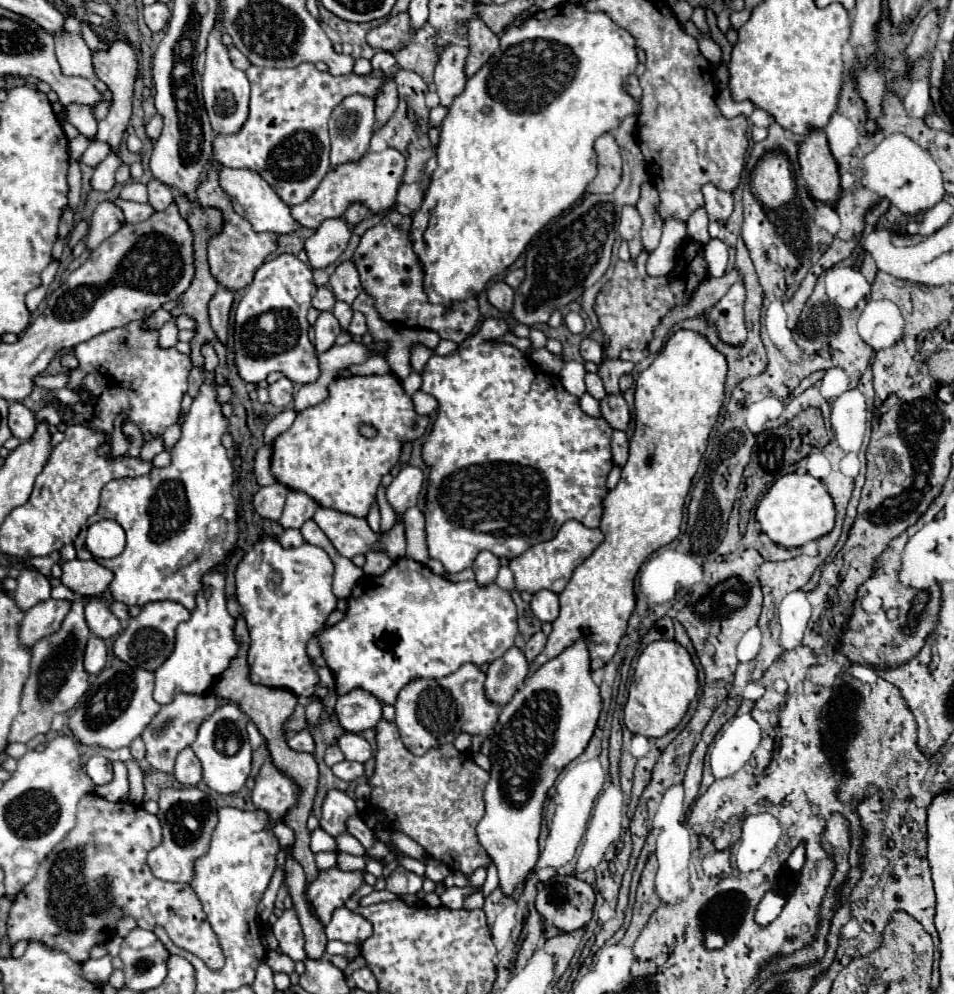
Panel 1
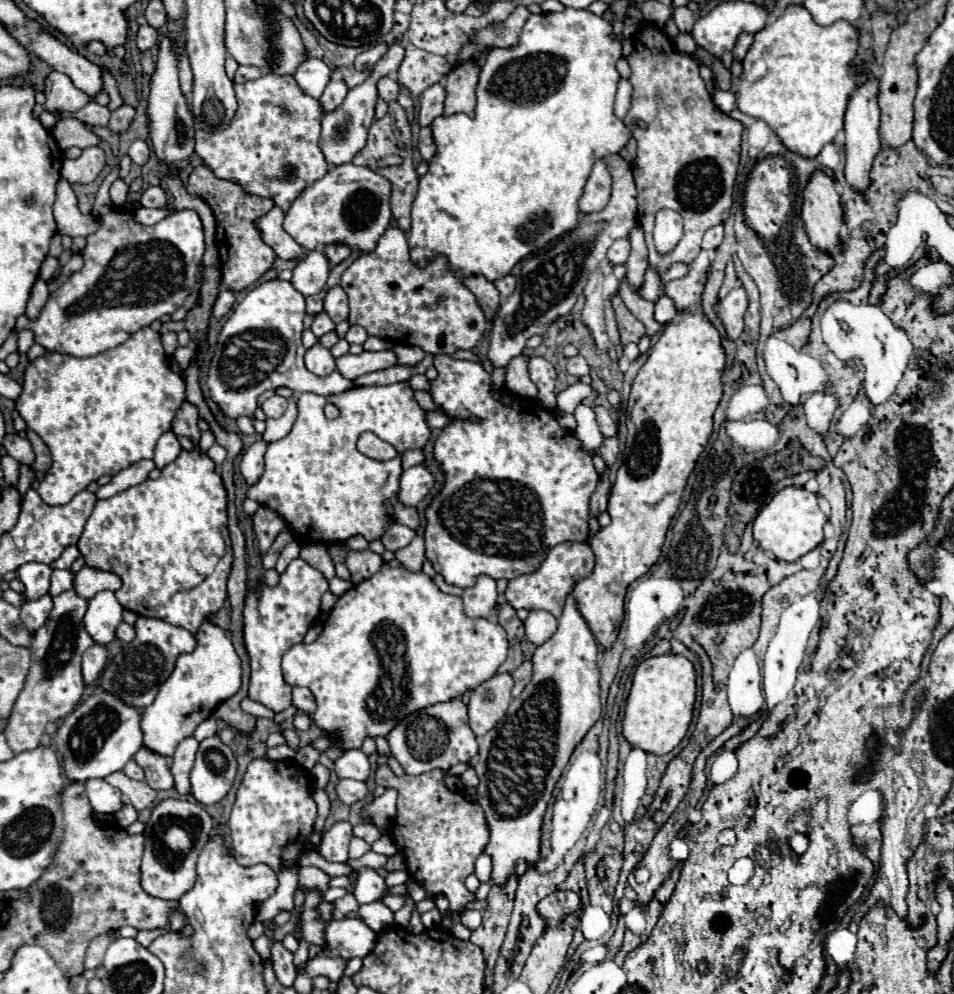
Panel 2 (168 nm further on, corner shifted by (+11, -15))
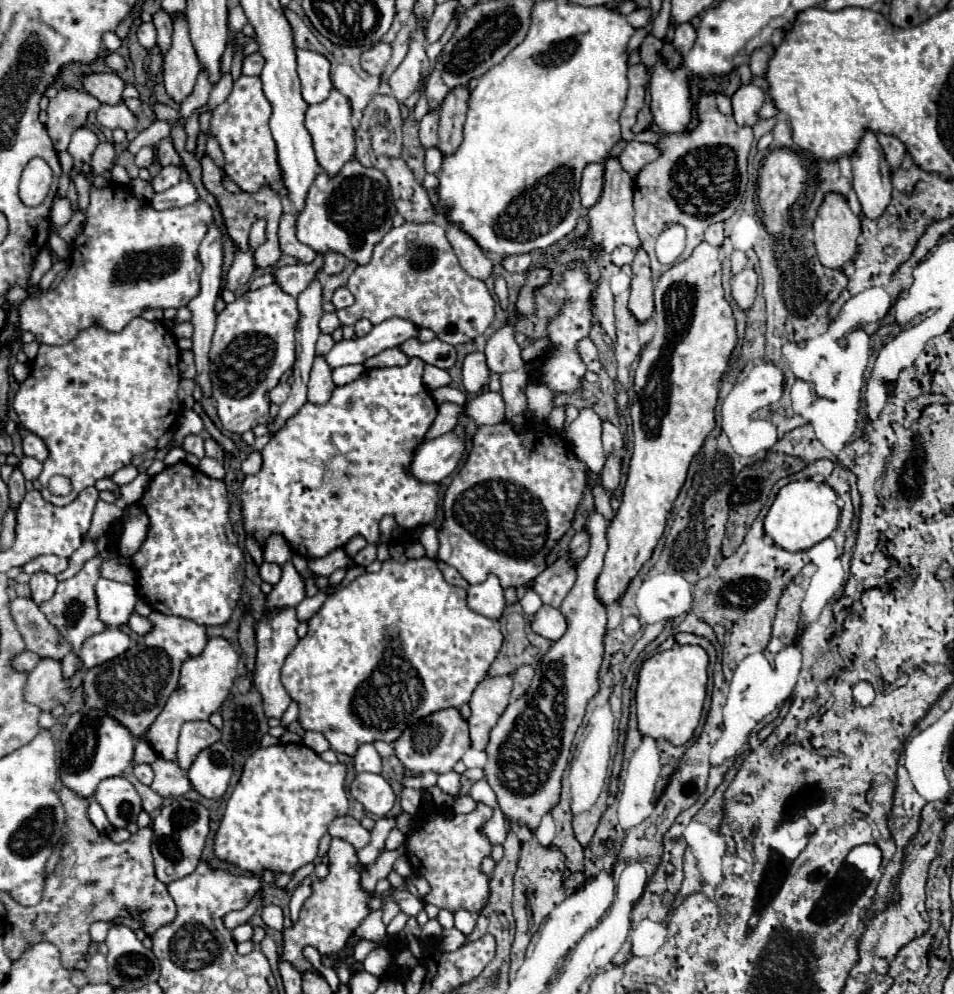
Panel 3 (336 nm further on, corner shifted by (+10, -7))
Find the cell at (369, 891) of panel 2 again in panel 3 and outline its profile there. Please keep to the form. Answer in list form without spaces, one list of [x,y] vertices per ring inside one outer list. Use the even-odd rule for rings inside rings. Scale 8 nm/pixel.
[[[395,888],[391,896],[397,900],[397,904],[401,906],[401,910],[403,910],[407,916],[417,916],[417,914],[425,908],[425,902],[423,902],[421,898],[417,898],[417,896],[413,896],[411,892],[401,892],[401,890]]]

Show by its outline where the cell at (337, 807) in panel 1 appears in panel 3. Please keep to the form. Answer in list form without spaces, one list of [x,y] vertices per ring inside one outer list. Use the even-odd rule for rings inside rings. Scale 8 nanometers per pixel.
[[[333,838],[329,848],[329,874],[321,880],[311,882],[311,896],[305,900],[299,912],[299,920],[291,930],[283,930],[283,952],[279,962],[289,962],[299,974],[317,972],[313,964],[303,956],[305,946],[313,946],[321,956],[327,956],[335,962],[335,970],[341,960],[347,962],[351,972],[361,972],[363,964],[353,958],[353,950],[347,948],[347,940],[353,936],[353,930],[369,916],[369,900],[373,892],[361,890],[361,872],[363,864],[357,860],[355,848],[339,838]]]

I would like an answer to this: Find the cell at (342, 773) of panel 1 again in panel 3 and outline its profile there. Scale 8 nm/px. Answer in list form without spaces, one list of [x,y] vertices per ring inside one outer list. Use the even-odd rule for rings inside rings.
[[[361,772],[351,784],[351,794],[357,802],[365,806],[367,812],[385,818],[397,802],[397,796],[391,784],[381,774]]]

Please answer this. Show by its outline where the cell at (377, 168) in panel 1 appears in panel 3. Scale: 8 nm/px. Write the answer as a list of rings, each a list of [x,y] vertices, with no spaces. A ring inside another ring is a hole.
[[[351,160],[335,178],[325,176],[325,172],[317,174],[307,196],[305,212],[297,216],[297,238],[319,254],[337,252],[355,264],[369,264],[375,244],[393,228],[391,220],[395,214],[397,210],[385,174]],[[317,194],[323,194],[325,200],[317,202]]]

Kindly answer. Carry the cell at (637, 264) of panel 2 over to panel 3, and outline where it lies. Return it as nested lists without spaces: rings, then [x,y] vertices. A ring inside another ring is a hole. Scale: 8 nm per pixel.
[[[637,250],[635,254],[629,310],[639,324],[647,322],[653,316],[653,280],[651,280],[649,256],[645,250]]]

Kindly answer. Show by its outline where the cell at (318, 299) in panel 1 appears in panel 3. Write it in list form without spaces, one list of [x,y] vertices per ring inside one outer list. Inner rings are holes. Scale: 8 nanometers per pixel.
[[[323,314],[321,324],[319,324],[319,328],[321,328],[323,334],[333,334],[333,330],[337,330],[339,326],[341,326],[341,322],[337,320],[335,314]]]

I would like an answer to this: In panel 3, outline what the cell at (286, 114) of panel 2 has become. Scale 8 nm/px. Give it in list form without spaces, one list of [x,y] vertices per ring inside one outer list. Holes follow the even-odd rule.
[[[241,74],[241,78],[233,84],[229,98],[213,110],[209,134],[215,136],[217,142],[221,144],[221,150],[225,154],[225,174],[229,174],[241,186],[243,192],[257,192],[257,188],[269,184],[281,198],[285,198],[285,192],[281,192],[281,172],[277,172],[277,150],[273,144],[273,136],[269,132],[269,112],[271,108],[269,100],[265,100],[261,80]]]

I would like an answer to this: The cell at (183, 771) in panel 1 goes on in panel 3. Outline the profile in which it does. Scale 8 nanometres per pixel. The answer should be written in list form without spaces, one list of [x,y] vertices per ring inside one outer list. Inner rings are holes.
[[[197,720],[197,722],[185,722],[179,734],[179,752],[177,752],[177,764],[181,770],[189,770],[195,756],[215,744],[221,738],[221,732],[209,722],[209,720]]]

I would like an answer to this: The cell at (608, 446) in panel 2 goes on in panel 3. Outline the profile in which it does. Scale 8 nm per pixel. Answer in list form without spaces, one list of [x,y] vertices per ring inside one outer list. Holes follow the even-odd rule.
[[[609,456],[607,462],[605,462],[601,480],[603,480],[605,490],[607,490],[611,496],[613,496],[613,492],[615,492],[615,488],[619,486],[619,478],[621,478],[621,466],[619,466],[619,460],[617,460],[615,456]]]

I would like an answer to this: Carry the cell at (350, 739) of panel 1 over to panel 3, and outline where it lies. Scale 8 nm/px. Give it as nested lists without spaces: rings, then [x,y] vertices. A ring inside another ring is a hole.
[[[363,744],[357,750],[357,756],[353,756],[355,772],[381,772],[381,756],[377,754],[373,744]]]

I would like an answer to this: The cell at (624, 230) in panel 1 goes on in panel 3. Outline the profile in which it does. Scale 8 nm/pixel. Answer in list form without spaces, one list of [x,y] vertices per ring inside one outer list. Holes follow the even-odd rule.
[[[619,246],[619,248],[615,248],[615,250],[611,252],[611,262],[613,262],[615,266],[631,264],[633,258],[635,258],[635,252],[633,252],[633,248],[629,248],[629,246]]]

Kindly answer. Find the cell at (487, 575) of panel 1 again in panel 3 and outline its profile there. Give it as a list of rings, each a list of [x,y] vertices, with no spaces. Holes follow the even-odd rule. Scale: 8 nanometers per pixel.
[[[491,574],[485,582],[469,586],[467,604],[473,612],[487,616],[491,620],[499,620],[505,610],[505,598],[503,598],[503,588],[497,576]]]

